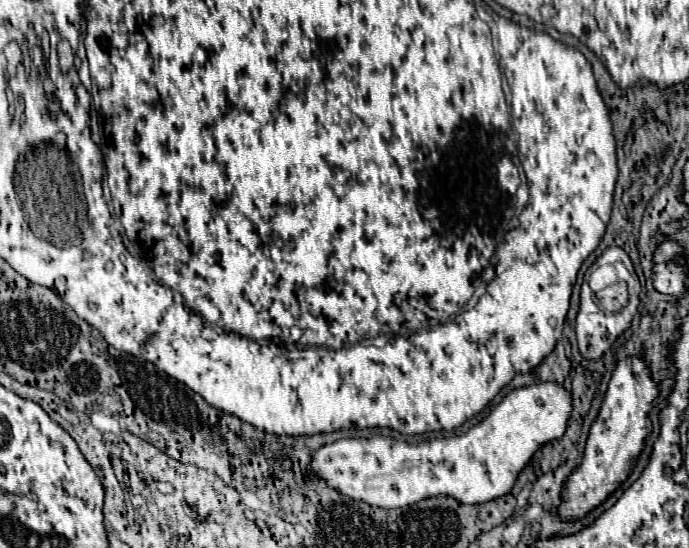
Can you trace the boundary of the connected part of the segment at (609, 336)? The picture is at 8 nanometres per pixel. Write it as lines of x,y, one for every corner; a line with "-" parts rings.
583,283
581,307
575,321
581,355
585,359
603,357
603,353
615,343
615,339
629,327
635,309
637,307
627,305
617,313
607,313
597,305
595,293
591,291
591,287

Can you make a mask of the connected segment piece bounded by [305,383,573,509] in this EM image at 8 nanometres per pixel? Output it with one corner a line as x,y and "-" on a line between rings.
537,383
513,389
477,427
451,439
431,439
421,445
391,437
339,439
311,453
305,479
325,481
355,501
371,507
397,509
427,497
447,495
461,503
487,503
509,495
521,471
539,447
561,439
571,419
571,393
559,383

